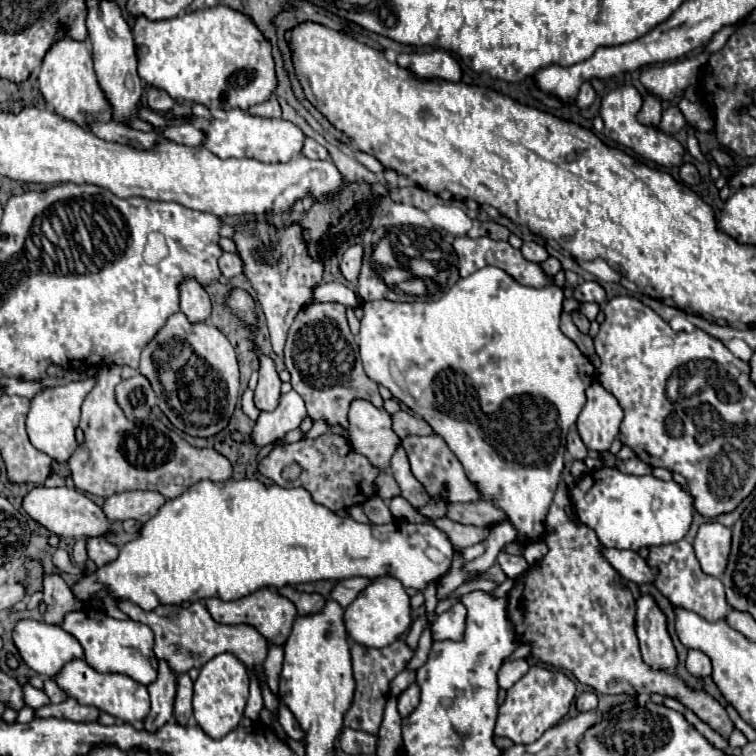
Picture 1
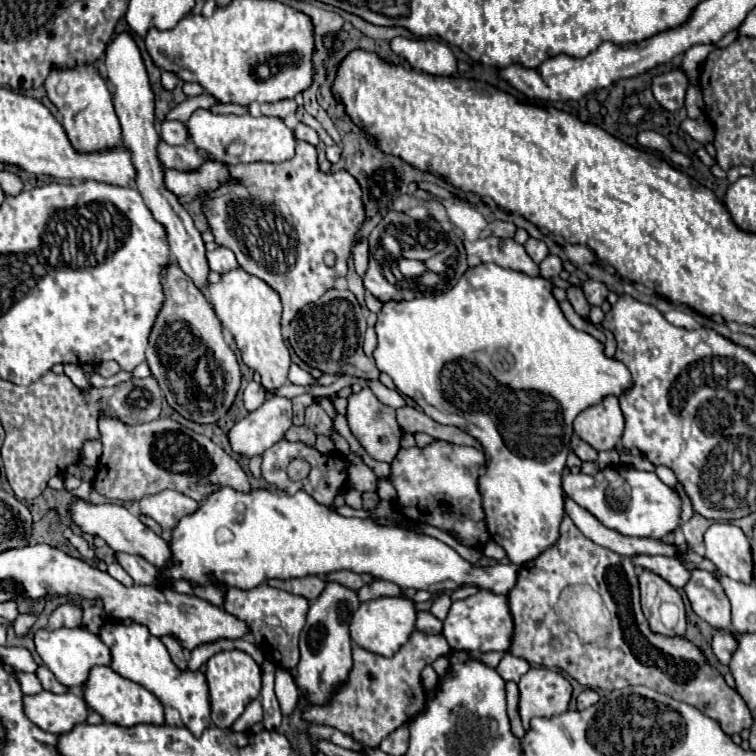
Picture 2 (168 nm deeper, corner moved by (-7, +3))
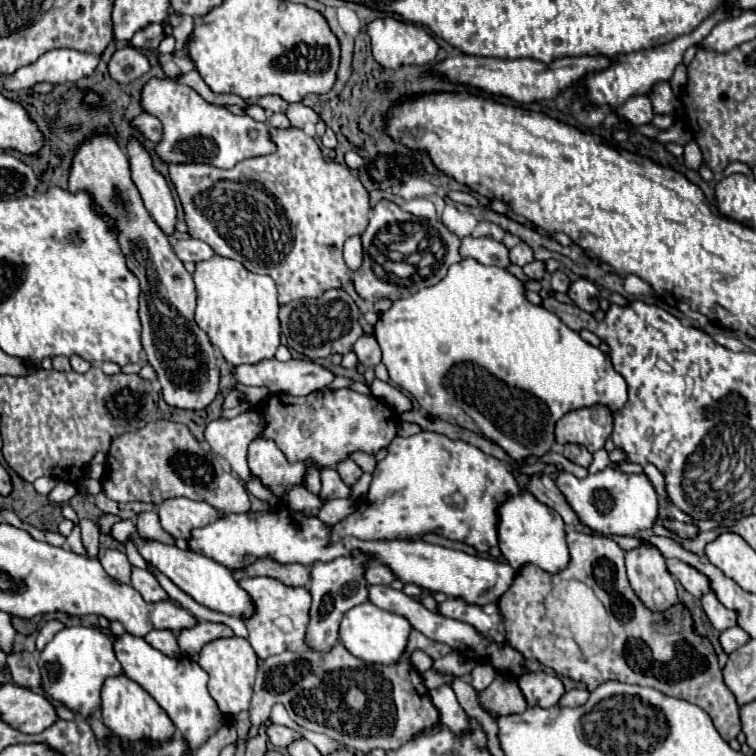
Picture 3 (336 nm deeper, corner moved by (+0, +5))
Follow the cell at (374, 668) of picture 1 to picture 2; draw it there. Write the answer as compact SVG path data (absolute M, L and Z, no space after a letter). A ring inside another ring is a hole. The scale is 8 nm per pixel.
M414 631L408 643L390 659L370 653L354 643L354 665L348 673L348 679L340 685L340 689L336 691L336 695L332 695L328 703L316 705L306 699L302 703L302 719L316 725L330 725L344 735L350 735L364 747L378 747L384 737L394 733L398 727L410 723L426 709L426 691L422 687L420 673L428 663L434 663L442 655L450 655L450 645L446 637L426 635L420 631Z

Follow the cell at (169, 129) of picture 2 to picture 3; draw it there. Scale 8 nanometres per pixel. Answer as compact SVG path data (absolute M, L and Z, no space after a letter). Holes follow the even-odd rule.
M141 113L137 119L133 119L133 125L135 125L147 139L151 139L153 143L159 143L159 141L161 141L161 131L163 131L163 127L161 127L161 121L159 121L157 117L153 117L153 115L149 115L149 113Z

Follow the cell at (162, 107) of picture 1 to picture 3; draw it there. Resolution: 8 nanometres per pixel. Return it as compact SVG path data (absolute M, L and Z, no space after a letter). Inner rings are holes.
M165 23L165 39L161 41L161 45L159 45L159 55L165 55L165 53L173 53L175 51L175 39L171 37L171 25L169 23Z

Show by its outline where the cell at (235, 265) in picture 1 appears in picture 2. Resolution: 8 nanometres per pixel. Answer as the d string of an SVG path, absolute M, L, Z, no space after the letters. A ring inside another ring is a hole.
M224 247L208 251L206 261L208 261L208 267L212 271L218 271L218 273L226 273L226 271L232 271L232 269L238 267L238 261L236 261L234 253L230 249L224 249Z

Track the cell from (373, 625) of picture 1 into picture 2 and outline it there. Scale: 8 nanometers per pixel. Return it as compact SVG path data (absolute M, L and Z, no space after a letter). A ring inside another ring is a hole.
M380 597L360 605L350 623L350 637L356 645L360 645L370 653L392 657L408 641L408 637L414 631L414 625L416 625L416 609L408 597Z

